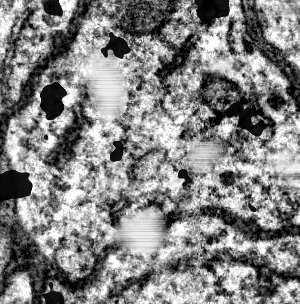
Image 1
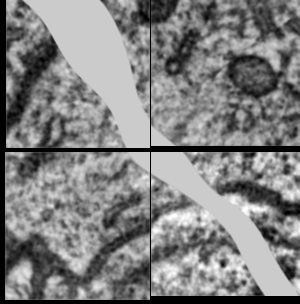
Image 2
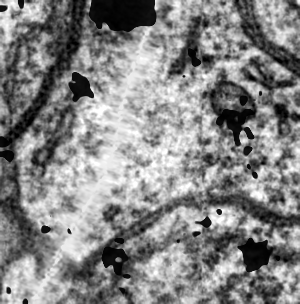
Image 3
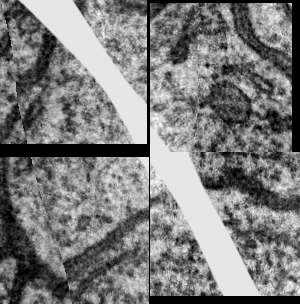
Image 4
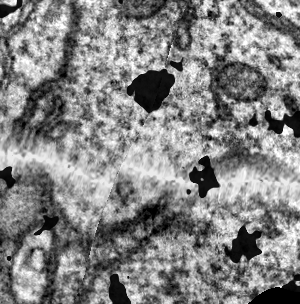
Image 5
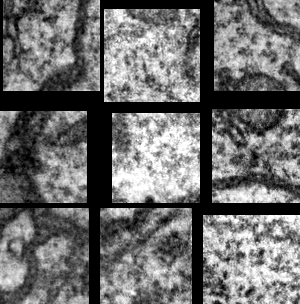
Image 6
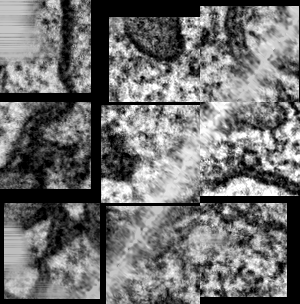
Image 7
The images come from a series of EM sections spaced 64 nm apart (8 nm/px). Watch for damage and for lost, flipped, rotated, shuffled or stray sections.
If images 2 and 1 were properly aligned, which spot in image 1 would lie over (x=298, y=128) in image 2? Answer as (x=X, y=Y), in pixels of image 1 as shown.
(x=270, y=155)

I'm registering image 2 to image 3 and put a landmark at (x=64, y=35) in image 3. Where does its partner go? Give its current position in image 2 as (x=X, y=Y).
(x=47, y=42)

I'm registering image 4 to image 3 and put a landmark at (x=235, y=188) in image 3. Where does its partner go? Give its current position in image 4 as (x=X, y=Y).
(x=230, y=174)

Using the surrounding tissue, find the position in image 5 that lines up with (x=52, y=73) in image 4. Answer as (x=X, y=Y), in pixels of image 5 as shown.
(x=71, y=66)

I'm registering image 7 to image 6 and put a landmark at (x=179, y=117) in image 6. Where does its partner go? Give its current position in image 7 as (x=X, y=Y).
(x=165, y=133)

